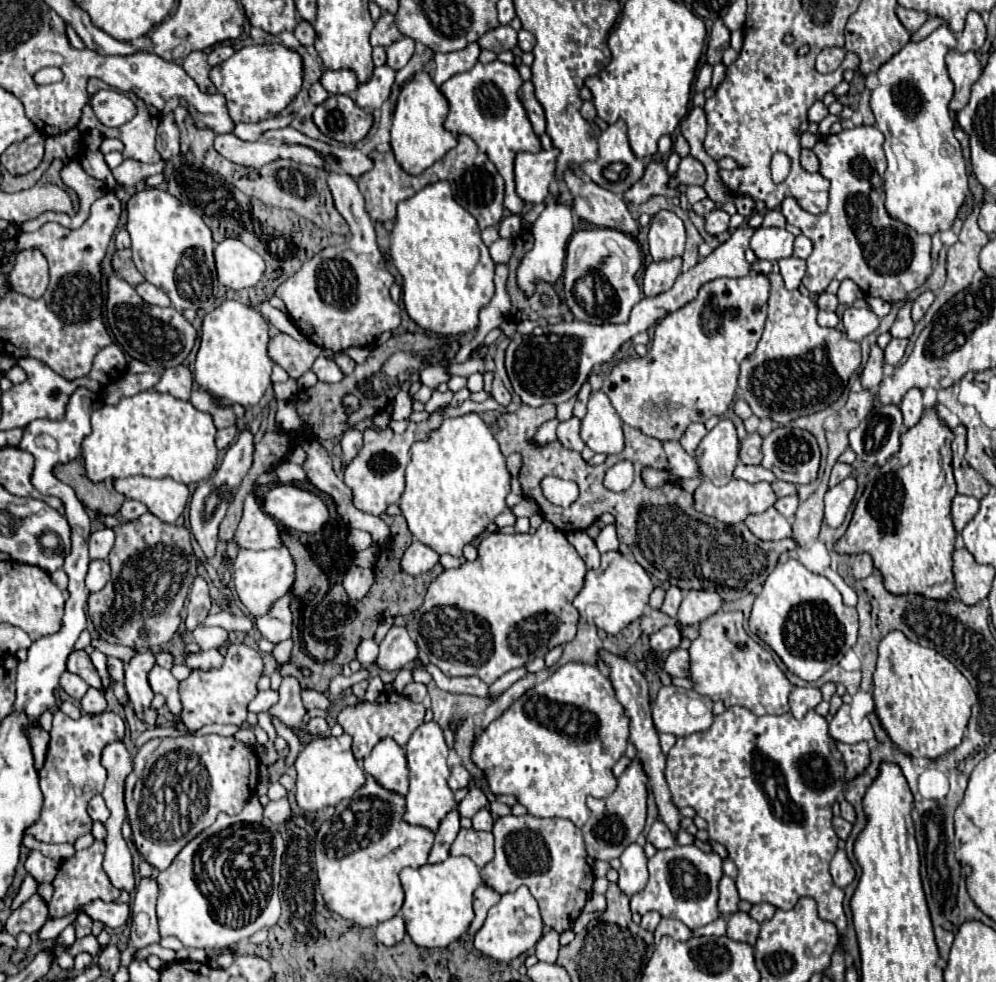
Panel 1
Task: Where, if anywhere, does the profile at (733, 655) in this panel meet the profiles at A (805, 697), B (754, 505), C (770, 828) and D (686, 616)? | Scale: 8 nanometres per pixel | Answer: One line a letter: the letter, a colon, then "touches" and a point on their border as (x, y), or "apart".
A: touches (788, 698)
B: apart
C: touches (755, 713)
D: touches (708, 617)

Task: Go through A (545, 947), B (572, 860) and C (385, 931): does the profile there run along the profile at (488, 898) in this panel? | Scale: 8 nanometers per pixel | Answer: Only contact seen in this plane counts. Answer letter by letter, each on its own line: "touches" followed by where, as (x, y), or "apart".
A: apart
B: touches (492, 888)
C: apart

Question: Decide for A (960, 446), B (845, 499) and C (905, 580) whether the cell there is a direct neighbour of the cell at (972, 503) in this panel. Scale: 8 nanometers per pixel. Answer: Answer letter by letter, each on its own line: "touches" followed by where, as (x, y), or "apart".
A: apart
B: apart
C: touches (951, 515)

